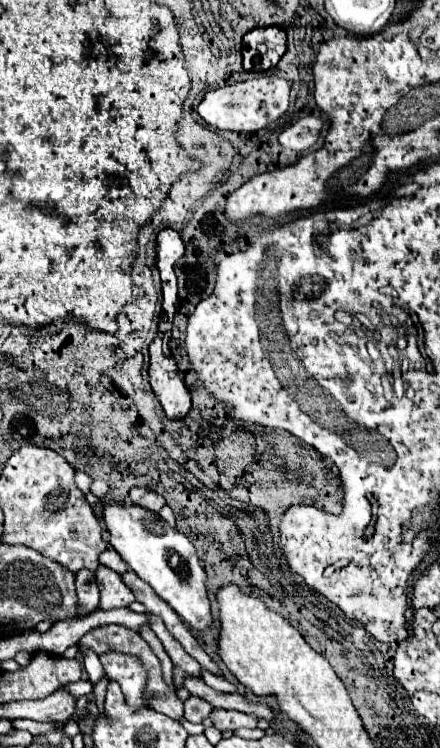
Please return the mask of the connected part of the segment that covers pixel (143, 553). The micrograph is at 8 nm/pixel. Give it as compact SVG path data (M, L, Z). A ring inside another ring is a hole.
M130 498L126 502L102 500L102 516L106 530L110 534L112 548L122 556L122 560L144 580L154 592L174 608L174 612L192 628L204 630L212 624L210 600L206 594L206 574L200 568L194 544L168 522L164 522L156 512L150 512L142 506L134 506Z

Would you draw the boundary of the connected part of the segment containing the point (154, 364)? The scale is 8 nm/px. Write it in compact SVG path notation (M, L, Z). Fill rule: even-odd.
M160 320L158 334L149 346L150 384L154 394L158 396L164 412L170 418L186 416L192 408L190 390L184 384L184 378L178 372L176 360L166 348L166 338L170 338L170 320Z

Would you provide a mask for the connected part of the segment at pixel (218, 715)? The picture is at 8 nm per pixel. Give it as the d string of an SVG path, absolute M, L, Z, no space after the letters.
M214 710L210 714L210 720L214 722L214 726L220 732L238 730L238 728L256 728L256 722L258 722L256 716L248 716L244 712L236 712L236 710Z

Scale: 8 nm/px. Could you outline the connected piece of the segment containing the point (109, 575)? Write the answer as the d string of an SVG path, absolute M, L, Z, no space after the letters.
M100 566L96 570L96 580L98 580L98 588L100 588L100 608L102 610L130 606L136 600L132 590L122 582L118 572Z

